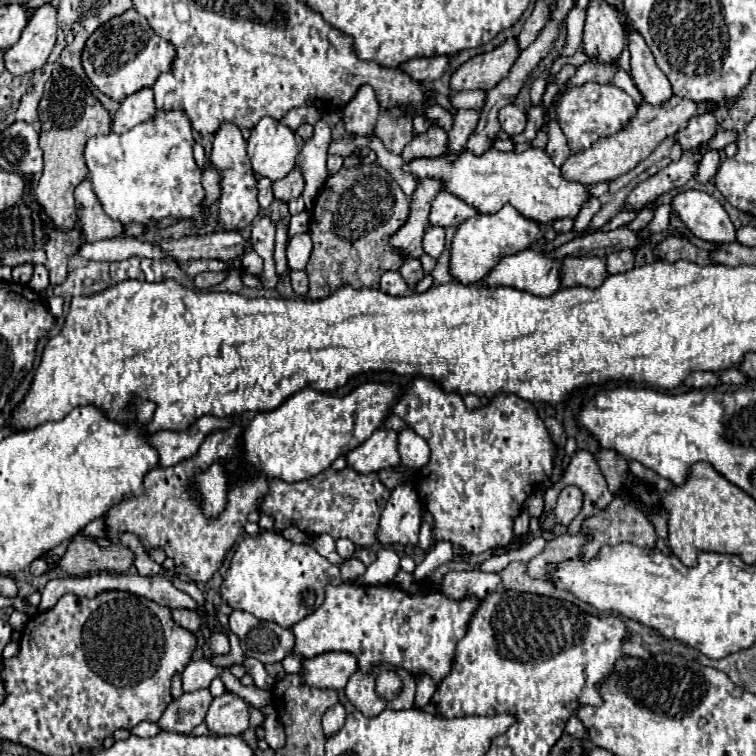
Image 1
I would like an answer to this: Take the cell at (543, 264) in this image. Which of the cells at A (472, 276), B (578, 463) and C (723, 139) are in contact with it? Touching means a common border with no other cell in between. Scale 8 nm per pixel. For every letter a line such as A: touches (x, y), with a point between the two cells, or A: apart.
A: touches (504, 257)
B: apart
C: apart

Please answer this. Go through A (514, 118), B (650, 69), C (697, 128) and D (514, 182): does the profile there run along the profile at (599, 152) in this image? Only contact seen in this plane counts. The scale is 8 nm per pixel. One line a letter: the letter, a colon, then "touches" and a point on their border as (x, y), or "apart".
A: apart
B: touches (656, 104)
C: touches (690, 119)
D: touches (572, 180)

